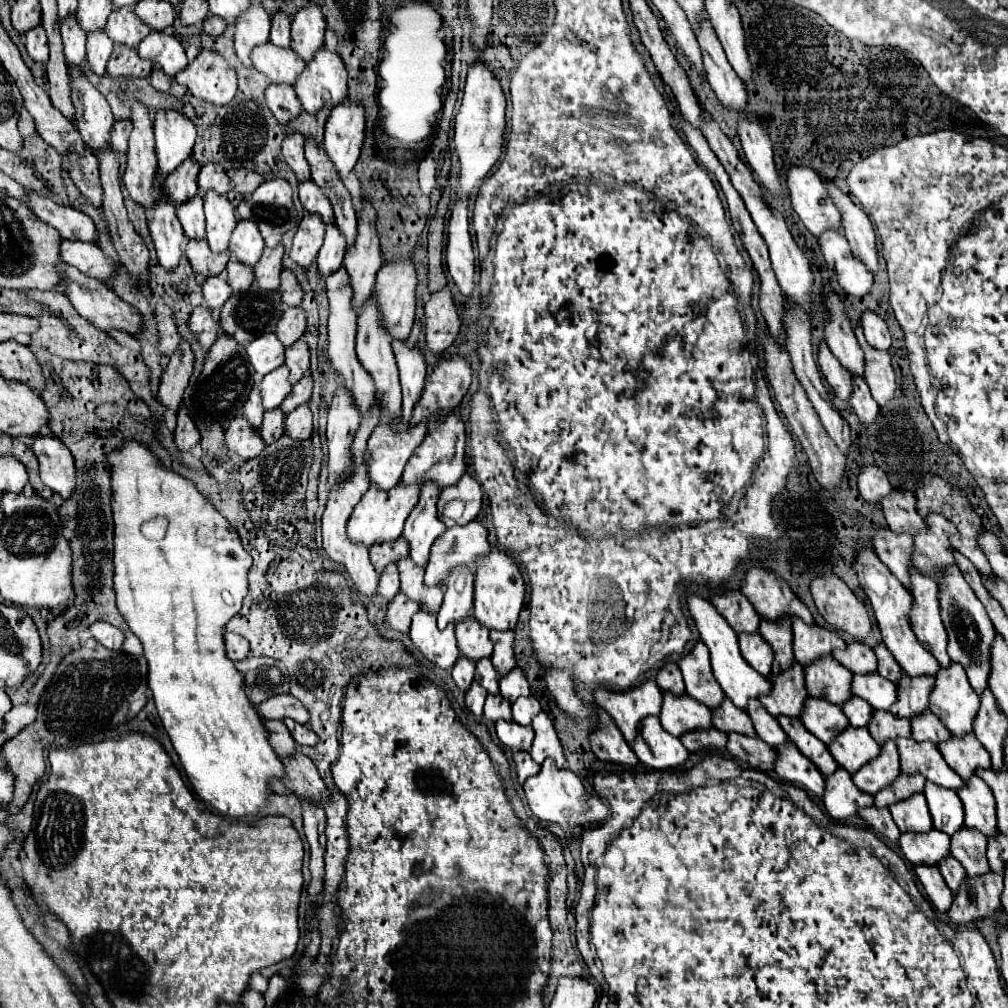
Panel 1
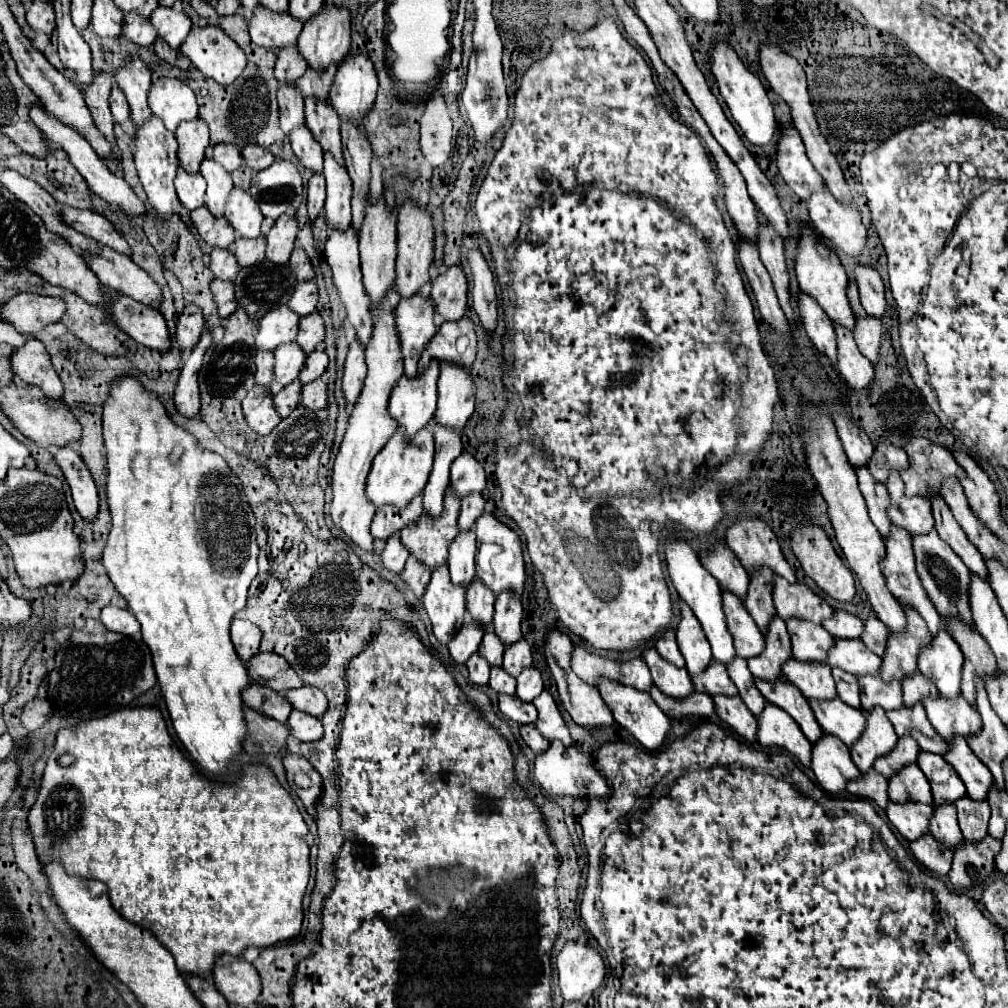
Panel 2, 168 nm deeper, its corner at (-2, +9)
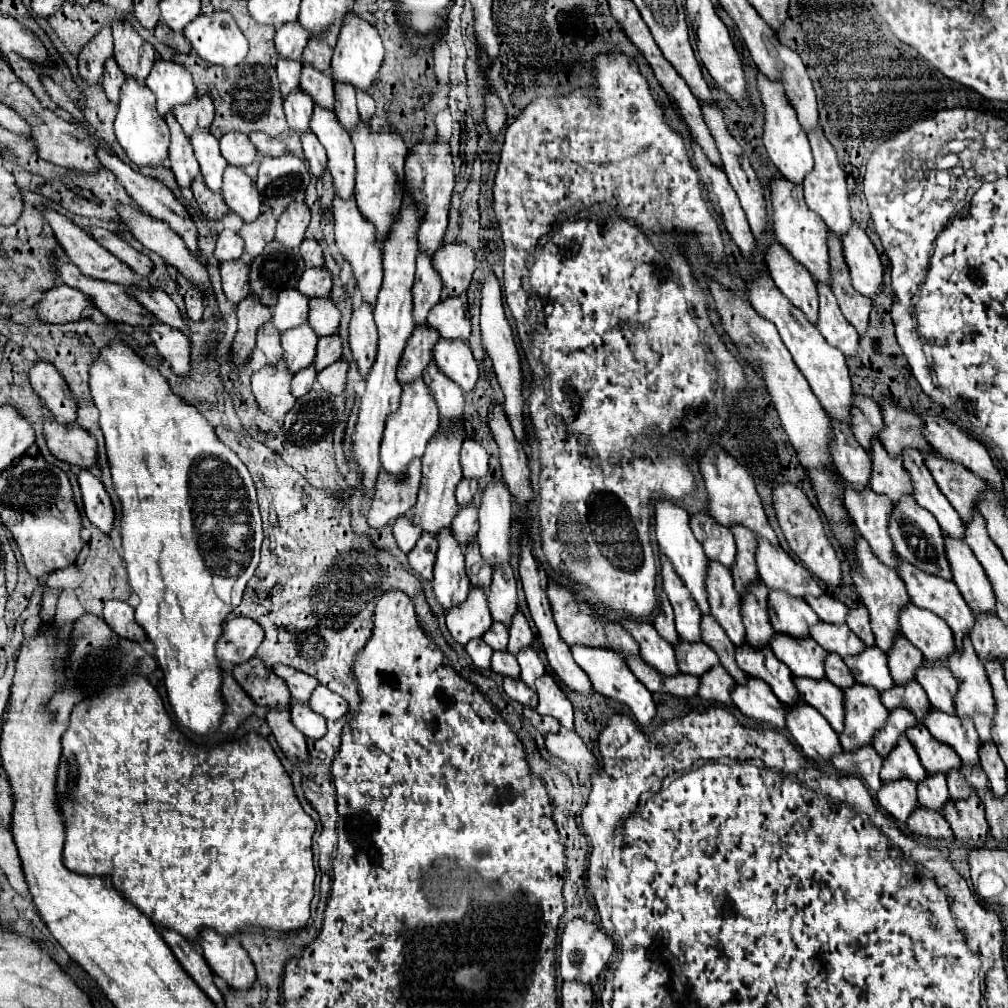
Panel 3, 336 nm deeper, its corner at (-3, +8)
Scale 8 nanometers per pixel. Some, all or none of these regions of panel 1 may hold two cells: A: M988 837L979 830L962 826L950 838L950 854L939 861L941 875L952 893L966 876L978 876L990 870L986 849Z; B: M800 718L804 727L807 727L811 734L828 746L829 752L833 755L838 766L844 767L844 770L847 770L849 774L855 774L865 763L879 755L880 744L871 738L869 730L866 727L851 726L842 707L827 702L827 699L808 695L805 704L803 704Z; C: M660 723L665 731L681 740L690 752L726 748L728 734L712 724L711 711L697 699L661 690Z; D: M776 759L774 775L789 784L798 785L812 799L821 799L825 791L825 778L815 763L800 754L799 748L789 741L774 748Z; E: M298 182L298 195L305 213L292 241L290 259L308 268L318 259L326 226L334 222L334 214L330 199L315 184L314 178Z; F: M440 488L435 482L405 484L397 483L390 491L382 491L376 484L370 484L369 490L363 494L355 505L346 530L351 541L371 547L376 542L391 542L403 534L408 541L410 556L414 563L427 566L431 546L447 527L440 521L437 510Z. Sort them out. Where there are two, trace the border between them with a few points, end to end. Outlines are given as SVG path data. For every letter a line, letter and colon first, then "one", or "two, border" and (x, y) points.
A: two, border (950, 854), (962, 866), (966, 875)
B: two, border (849, 725), (845, 726), (827, 745)
C: two, border (711, 724), (704, 727), (696, 727), (693, 730), (686, 730), (677, 737)
D: one
E: two, border (305, 212), (317, 212), (325, 226)
F: two, border (421, 485), (417, 502), (404, 520), (402, 533)

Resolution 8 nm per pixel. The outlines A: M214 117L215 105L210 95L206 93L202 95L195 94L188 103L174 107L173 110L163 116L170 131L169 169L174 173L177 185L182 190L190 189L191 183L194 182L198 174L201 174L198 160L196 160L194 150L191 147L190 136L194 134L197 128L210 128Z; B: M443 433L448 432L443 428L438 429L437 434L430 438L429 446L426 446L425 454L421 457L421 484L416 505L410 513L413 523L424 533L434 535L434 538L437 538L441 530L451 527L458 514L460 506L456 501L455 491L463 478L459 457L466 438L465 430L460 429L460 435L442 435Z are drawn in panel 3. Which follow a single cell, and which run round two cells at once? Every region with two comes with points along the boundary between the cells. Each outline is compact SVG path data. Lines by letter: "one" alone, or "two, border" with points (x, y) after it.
A: two, border (173, 110), (174, 118), (180, 125), (183, 133), (189, 138)
B: one

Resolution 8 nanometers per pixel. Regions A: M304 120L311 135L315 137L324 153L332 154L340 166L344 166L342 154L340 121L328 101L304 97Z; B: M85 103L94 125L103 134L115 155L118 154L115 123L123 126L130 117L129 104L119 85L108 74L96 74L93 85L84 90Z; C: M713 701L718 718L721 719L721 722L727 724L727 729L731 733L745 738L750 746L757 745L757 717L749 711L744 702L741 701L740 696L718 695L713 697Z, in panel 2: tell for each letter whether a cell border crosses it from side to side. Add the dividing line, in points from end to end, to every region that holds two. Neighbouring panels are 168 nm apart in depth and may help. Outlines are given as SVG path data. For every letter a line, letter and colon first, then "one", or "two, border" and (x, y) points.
A: one
B: two, border (114, 83), (109, 92), (108, 104), (112, 118), (116, 122)
C: one

